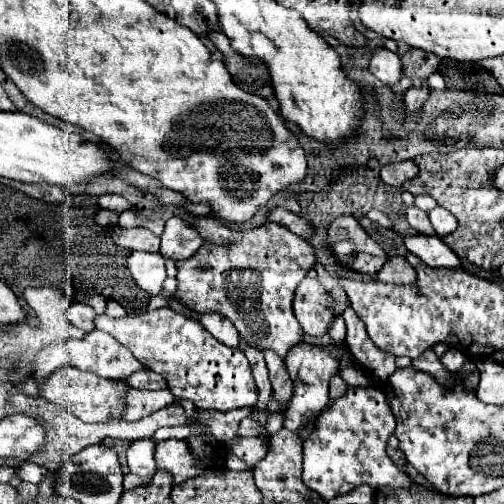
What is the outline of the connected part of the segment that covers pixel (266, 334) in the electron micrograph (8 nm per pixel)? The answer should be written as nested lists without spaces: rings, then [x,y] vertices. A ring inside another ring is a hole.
[[[185,216],[185,220],[195,230],[199,230],[199,236],[205,240],[205,246],[201,246],[191,258],[177,262],[179,286],[177,286],[175,298],[179,300],[179,304],[193,312],[217,312],[221,316],[227,316],[247,344],[259,350],[269,348],[277,352],[281,358],[285,358],[287,352],[303,340],[303,334],[301,334],[303,330],[297,318],[293,316],[291,302],[293,302],[295,288],[315,264],[313,248],[303,238],[299,238],[297,234],[289,232],[285,226],[275,222],[269,222],[251,230],[233,230],[213,222],[211,218]]]

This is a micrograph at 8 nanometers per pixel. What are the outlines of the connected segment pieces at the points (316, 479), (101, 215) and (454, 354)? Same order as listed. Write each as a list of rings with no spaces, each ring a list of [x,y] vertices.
[[[355,386],[349,388],[349,392],[335,400],[333,406],[329,406],[325,412],[319,414],[317,418],[317,428],[313,434],[303,442],[303,482],[309,490],[317,492],[321,498],[329,500],[335,496],[349,494],[361,484],[367,484],[371,488],[411,488],[413,480],[399,470],[393,460],[387,456],[387,440],[395,430],[395,418],[393,410],[389,410],[389,402],[385,398],[385,392],[375,386]]]
[[[104,209],[97,210],[97,214],[95,214],[95,220],[97,220],[97,224],[101,224],[101,226],[115,226],[118,217],[114,212]]]
[[[449,348],[447,352],[445,352],[445,356],[441,358],[441,362],[449,368],[449,370],[459,370],[465,362],[467,362],[467,358],[459,352],[459,350],[453,350],[453,348]]]

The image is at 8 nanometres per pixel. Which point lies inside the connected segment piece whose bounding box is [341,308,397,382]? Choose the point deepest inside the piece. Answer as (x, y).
(379, 364)

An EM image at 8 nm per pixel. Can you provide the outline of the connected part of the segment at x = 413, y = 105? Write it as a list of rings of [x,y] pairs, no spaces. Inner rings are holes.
[[[421,86],[421,88],[409,88],[403,98],[405,98],[405,104],[407,104],[409,112],[419,112],[423,102],[427,100],[427,96],[429,96],[429,88]]]

